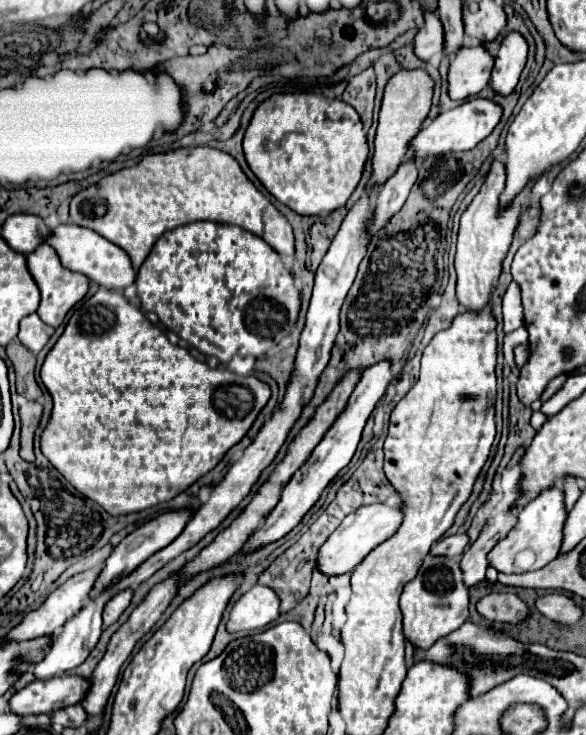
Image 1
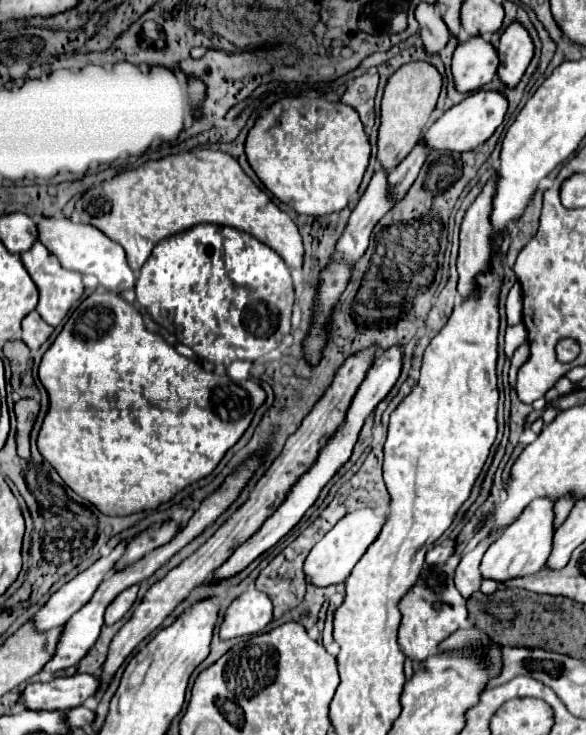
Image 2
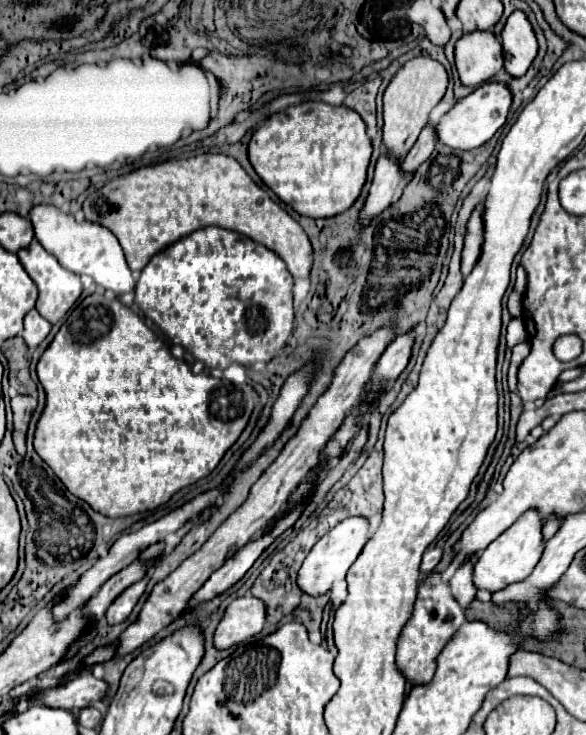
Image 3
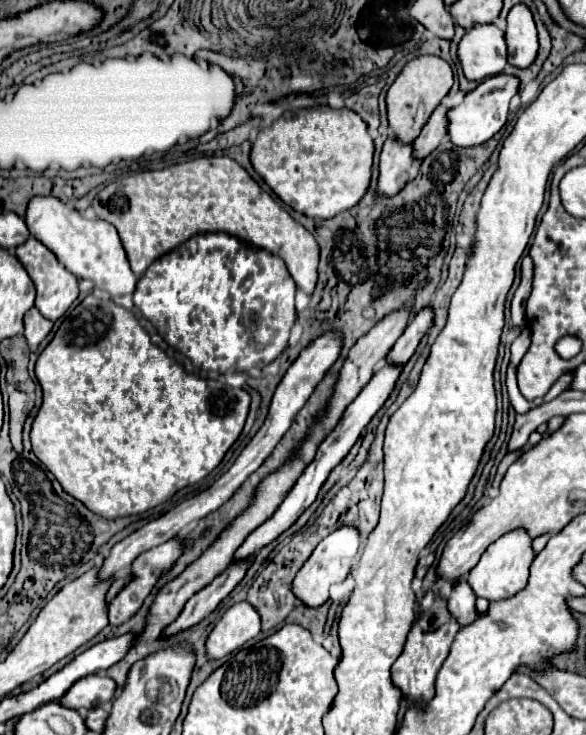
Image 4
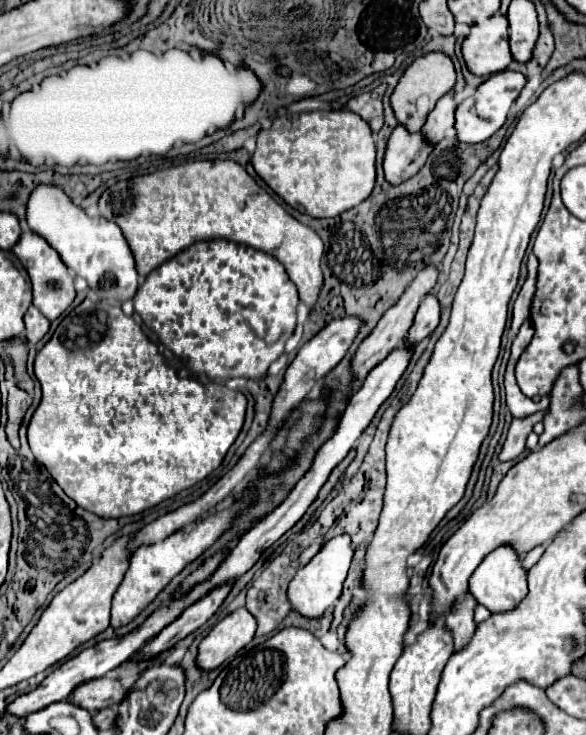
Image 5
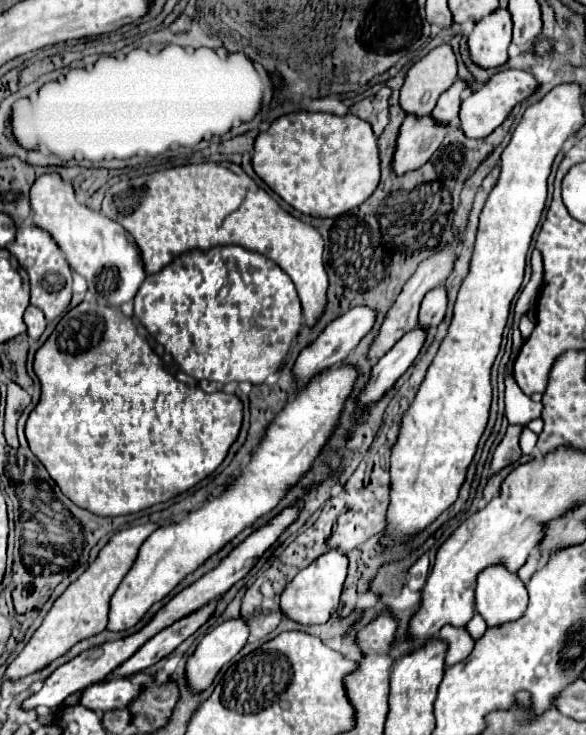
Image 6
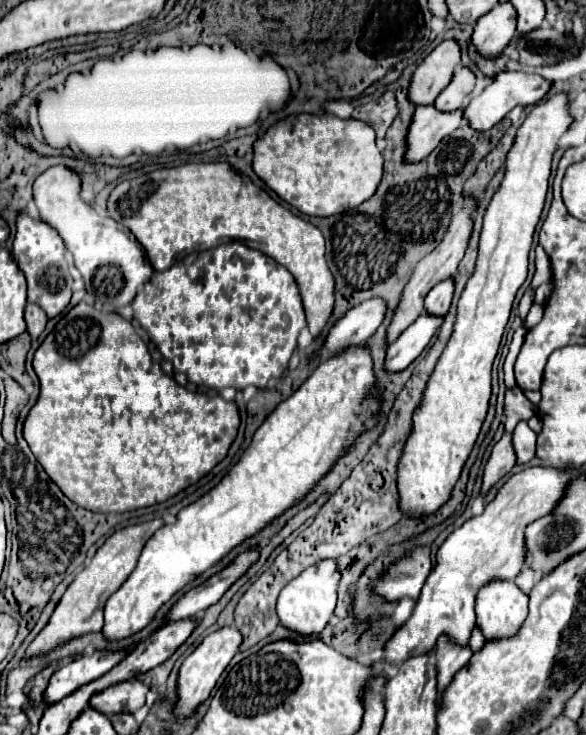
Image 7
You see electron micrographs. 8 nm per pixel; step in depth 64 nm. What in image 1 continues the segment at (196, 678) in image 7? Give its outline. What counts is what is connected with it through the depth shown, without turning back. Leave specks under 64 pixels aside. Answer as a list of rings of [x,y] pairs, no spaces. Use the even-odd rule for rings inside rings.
[[[254,586],[232,608],[228,630],[262,630],[280,616],[280,598],[268,586]]]

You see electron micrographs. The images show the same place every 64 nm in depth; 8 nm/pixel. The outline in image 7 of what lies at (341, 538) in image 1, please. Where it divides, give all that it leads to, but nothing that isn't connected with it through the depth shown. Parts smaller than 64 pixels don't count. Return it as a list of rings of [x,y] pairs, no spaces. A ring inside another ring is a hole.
[[[326,558],[310,568],[306,568],[300,576],[296,576],[292,582],[286,584],[286,588],[278,596],[278,618],[280,624],[286,628],[300,632],[300,634],[318,634],[328,624],[330,616],[336,608],[336,596],[338,596],[338,584],[340,584],[340,568],[338,562],[332,558]]]

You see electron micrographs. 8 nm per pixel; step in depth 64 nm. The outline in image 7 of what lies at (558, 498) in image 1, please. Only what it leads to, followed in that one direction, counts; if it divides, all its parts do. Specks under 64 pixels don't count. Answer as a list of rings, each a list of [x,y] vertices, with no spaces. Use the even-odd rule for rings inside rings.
[[[492,580],[476,596],[476,622],[486,640],[512,636],[528,616],[528,596],[510,580]]]

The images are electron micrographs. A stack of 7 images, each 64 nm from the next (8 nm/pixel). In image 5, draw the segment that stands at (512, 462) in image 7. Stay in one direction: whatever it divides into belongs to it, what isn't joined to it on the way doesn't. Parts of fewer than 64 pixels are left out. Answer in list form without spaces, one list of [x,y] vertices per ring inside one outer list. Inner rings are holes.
[[[540,410],[540,412],[534,412],[534,414],[526,416],[526,418],[514,418],[512,426],[508,430],[508,438],[506,438],[504,446],[502,446],[502,452],[498,454],[498,460],[504,462],[504,460],[518,458],[526,448],[526,438],[532,432],[534,424],[542,422],[546,414],[548,414],[548,410]]]

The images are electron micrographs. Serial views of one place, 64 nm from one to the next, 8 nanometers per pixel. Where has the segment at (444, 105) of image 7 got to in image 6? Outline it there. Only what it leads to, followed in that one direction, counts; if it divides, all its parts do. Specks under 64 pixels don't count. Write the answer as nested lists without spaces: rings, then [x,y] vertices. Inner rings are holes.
[[[456,80],[456,84],[452,84],[452,88],[448,88],[440,98],[436,108],[432,110],[432,118],[442,124],[458,124],[458,110],[460,110],[460,92],[466,88],[464,82]]]

